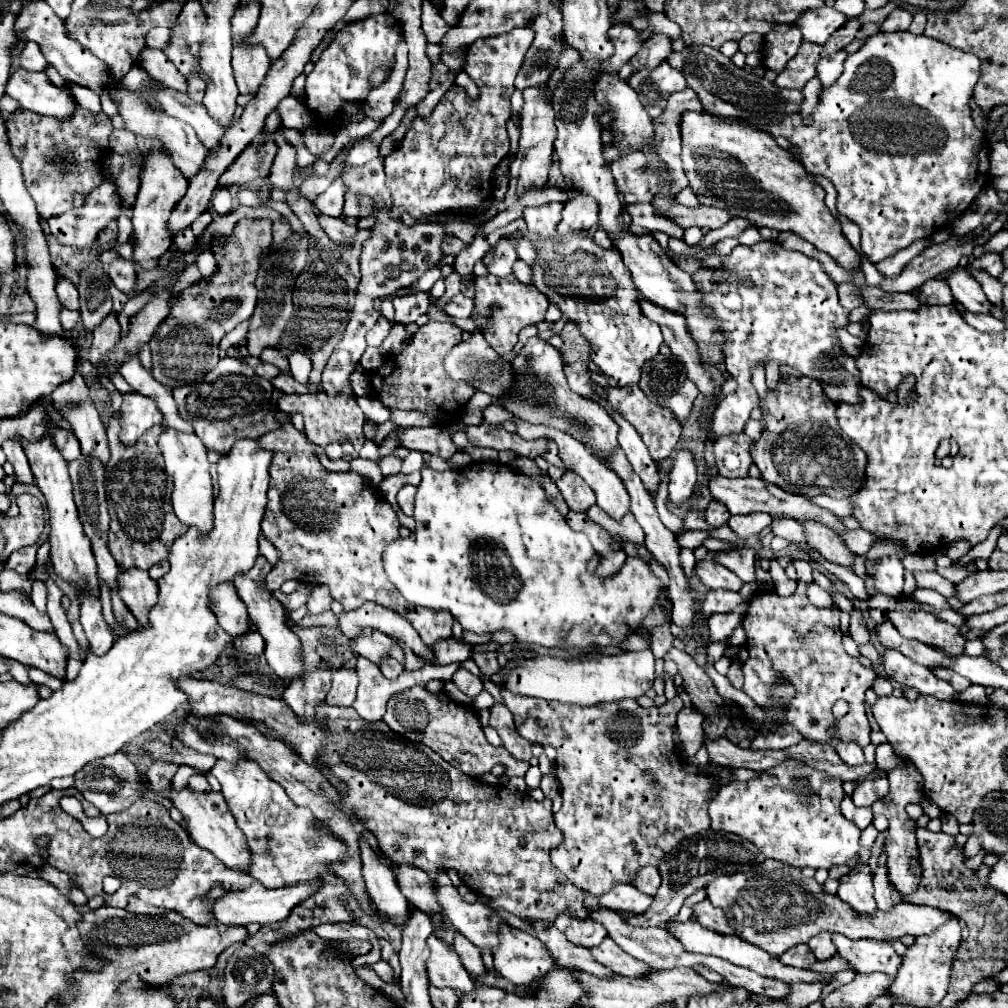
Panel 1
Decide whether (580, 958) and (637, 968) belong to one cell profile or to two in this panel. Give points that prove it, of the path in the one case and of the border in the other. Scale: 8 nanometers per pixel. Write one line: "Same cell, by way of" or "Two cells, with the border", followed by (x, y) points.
Two cells, with the border (589, 948), (591, 956), (594, 958), (594, 961), (597, 961), (598, 963), (600, 963), (600, 965), (603, 965), (608, 969), (611, 969), (615, 974)

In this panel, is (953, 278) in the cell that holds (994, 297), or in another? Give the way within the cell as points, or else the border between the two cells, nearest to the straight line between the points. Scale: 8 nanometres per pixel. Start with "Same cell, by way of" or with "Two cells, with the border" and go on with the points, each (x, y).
Two cells, with the border (969, 270), (970, 275), (982, 286), (991, 304)

